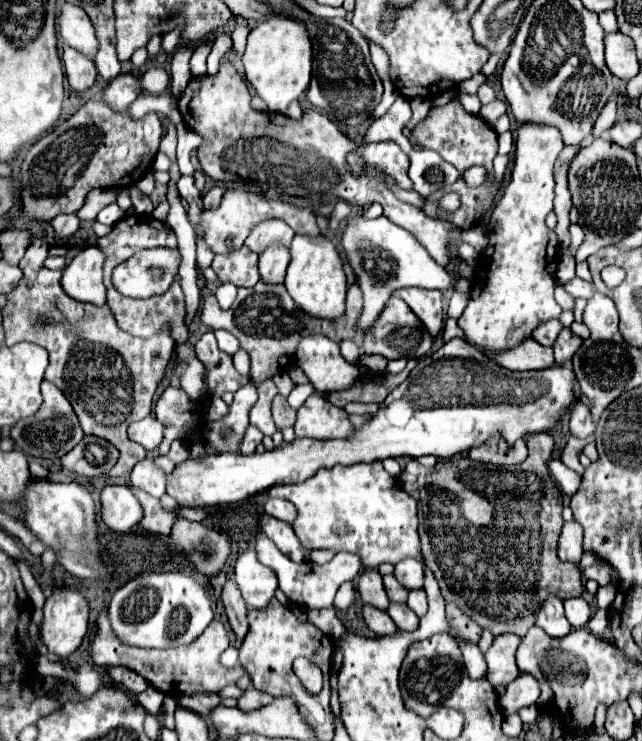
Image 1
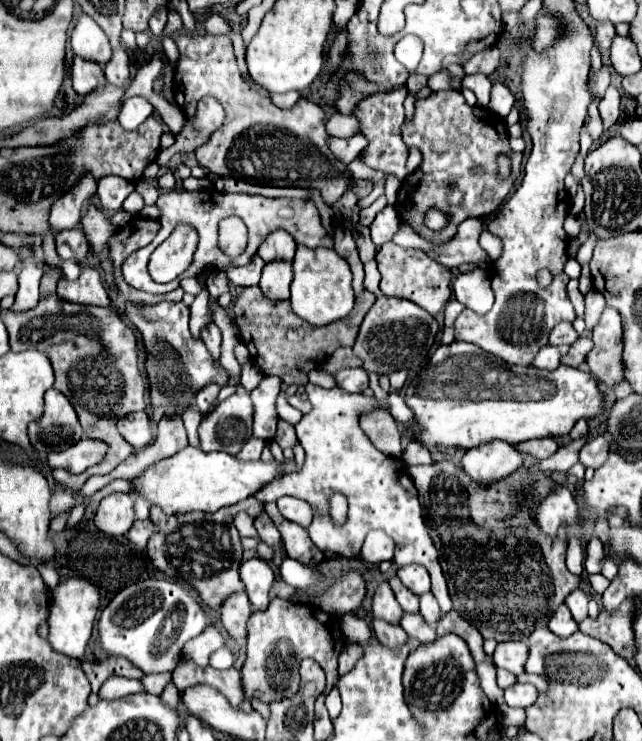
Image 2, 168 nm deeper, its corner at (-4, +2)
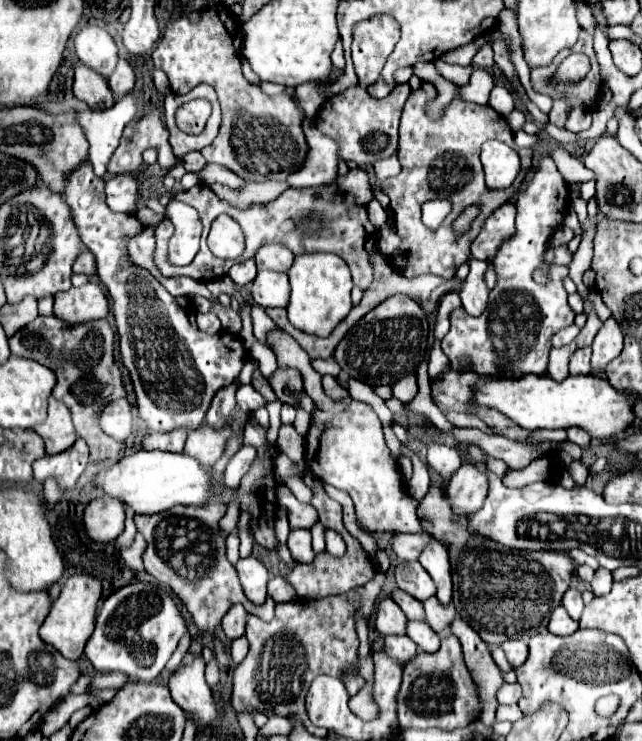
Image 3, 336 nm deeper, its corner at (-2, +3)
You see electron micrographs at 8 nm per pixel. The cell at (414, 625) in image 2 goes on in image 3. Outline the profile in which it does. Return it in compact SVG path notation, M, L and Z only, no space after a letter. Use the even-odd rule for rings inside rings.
M410 621L408 623L408 637L420 647L420 651L434 653L440 649L440 635L430 629L424 621Z

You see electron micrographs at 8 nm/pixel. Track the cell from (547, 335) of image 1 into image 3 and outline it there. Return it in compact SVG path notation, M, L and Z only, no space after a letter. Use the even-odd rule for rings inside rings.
M570 325L570 327L564 327L564 329L560 329L554 337L552 337L552 347L564 347L564 345L568 345L568 343L572 343L574 339L576 339L576 335L578 335L578 327L576 325Z

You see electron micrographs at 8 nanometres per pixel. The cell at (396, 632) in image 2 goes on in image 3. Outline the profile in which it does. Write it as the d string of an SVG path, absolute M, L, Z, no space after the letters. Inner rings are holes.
M390 635L390 637L386 637L386 653L388 653L388 657L392 657L394 661L404 665L404 661L410 661L418 653L418 647L406 635L404 637Z

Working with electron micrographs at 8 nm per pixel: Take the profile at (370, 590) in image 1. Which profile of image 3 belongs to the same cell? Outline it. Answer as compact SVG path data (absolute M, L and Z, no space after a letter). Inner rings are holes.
M390 597L380 601L376 611L376 629L382 635L406 635L406 621L406 615Z

